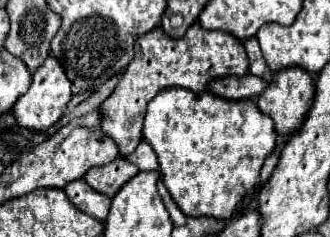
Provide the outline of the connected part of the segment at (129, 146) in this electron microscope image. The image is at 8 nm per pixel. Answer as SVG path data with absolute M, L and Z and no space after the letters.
M200 23L188 29L182 39L168 37L162 27L142 35L136 43L136 55L128 65L122 81L114 93L100 105L102 133L108 135L120 151L120 157L128 157L136 145L142 141L142 121L146 115L146 105L156 97L158 91L166 87L184 87L190 91L206 91L212 79L222 79L230 75L246 75L248 57L240 39L226 31L206 31Z

